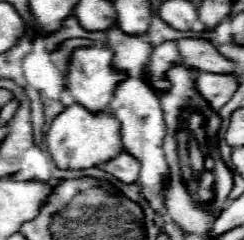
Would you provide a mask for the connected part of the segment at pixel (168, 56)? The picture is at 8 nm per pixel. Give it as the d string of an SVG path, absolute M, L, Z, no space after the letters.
M167 41L167 43L161 43L159 47L153 49L151 57L149 57L149 63L145 67L145 71L149 73L149 87L155 91L155 93L165 93L171 89L171 83L167 83L167 77L165 73L177 63L177 49L173 49L171 45L174 41Z

